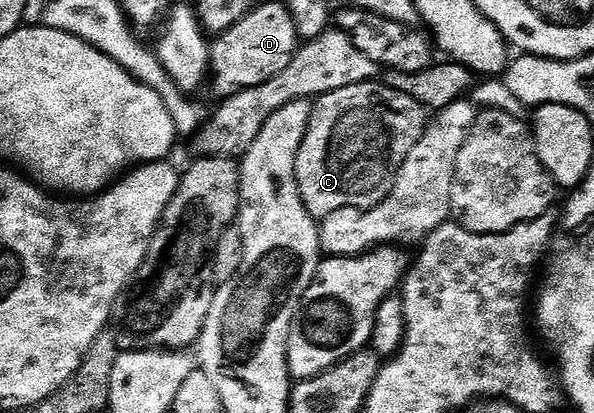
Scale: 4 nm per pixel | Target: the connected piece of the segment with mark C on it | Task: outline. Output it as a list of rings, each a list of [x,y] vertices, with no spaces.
[[[368,82],[357,86],[345,86],[314,101],[309,118],[309,130],[305,130],[305,142],[297,150],[297,186],[309,214],[321,221],[333,210],[346,208],[376,208],[393,190],[397,174],[409,158],[409,150],[417,146],[421,134],[427,129],[429,116],[425,108],[413,98],[391,89],[384,82]]]

